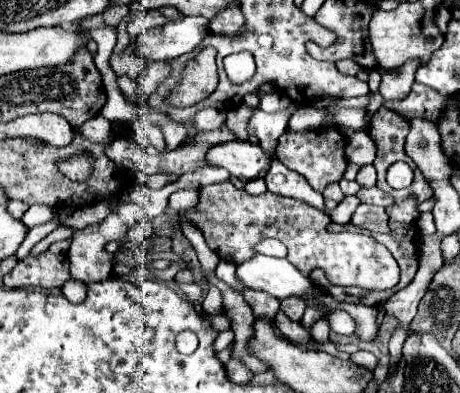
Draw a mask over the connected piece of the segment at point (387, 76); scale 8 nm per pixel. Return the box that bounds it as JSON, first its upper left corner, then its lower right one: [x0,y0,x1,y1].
[379,61,419,101]

